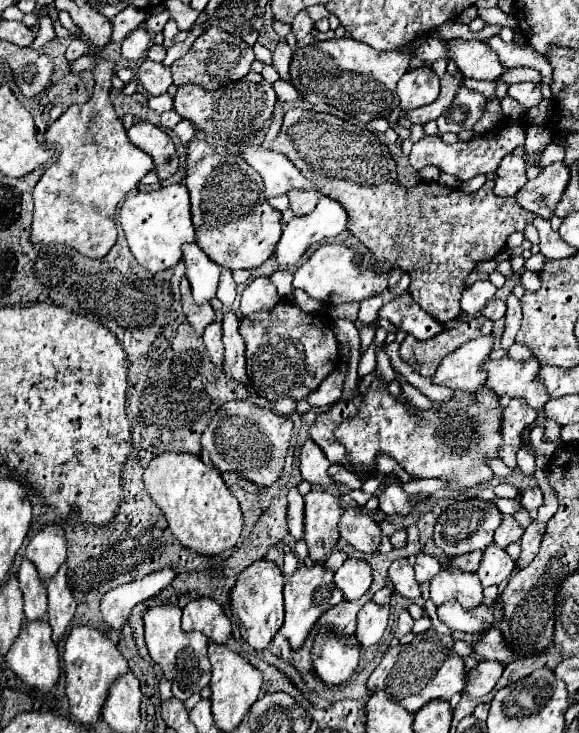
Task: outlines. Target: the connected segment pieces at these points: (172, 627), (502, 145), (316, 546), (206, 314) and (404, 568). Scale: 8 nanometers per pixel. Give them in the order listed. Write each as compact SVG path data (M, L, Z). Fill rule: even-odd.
M156 606L150 608L144 614L144 626L146 626L146 648L150 652L150 658L162 668L164 676L172 682L172 694L186 702L192 694L198 694L204 686L210 682L210 662L206 656L208 638L200 632L184 634L180 628L180 616L182 610L178 606Z
M504 120L504 132L502 126L498 126L492 132L481 134L474 142L457 142L454 144L446 144L440 136L422 136L410 152L410 164L412 168L420 170L424 166L433 165L438 167L446 174L452 174L454 178L458 178L460 182L470 180L479 174L488 174L496 171L496 166L500 164L500 160L510 154L516 146L524 146L524 138L526 138L526 124L524 120Z
M308 492L304 500L304 542L308 544L310 558L324 562L340 540L342 508L328 492Z
M182 278L180 282L180 292L182 292L182 308L184 308L184 316L190 322L190 326L202 336L204 328L208 324L214 322L214 310L210 304L204 306L196 306L192 300L192 292L190 292L190 284L186 278Z
M408 560L392 562L388 568L388 576L398 594L402 594L404 598L410 598L410 600L420 598L420 586L414 580L414 568L408 564Z

